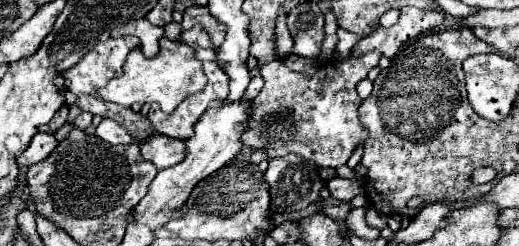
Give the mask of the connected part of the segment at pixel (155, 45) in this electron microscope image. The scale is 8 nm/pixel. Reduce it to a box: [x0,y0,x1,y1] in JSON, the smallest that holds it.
[111,19,163,57]

